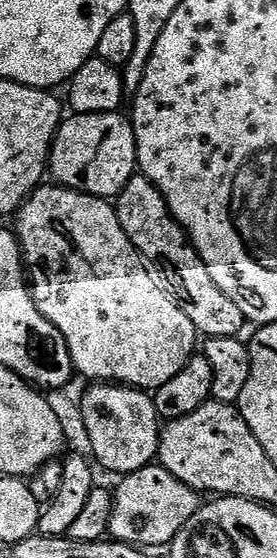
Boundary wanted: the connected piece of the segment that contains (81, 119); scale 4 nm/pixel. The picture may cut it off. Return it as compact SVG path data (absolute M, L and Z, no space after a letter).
M122 113L114 114L77 114L64 117L59 124L59 131L51 145L49 174L58 185L68 190L76 190L82 194L92 194L108 200L118 199L119 193L137 174L137 148L135 147L135 130Z

